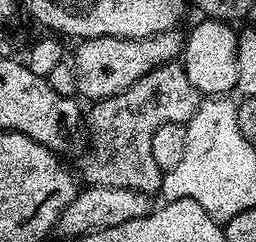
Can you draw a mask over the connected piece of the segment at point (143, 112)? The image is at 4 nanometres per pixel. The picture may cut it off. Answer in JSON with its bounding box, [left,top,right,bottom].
[80,62,202,196]

